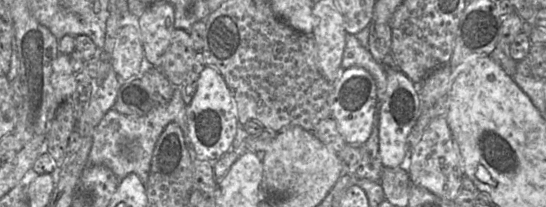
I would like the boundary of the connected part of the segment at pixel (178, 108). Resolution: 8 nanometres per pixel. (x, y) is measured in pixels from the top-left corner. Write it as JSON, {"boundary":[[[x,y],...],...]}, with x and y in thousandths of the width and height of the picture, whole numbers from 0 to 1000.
{"boundary":[[[319,420],[317,464],[304,507],[258,560],[222,551],[211,527],[198,531],[168,638],[168,710],[161,754],[161,802],[189,797],[198,807],[216,874],[247,836],[267,899],[273,874],[277,754],[284,696],[300,618],[313,589],[321,589],[333,628],[337,681],[352,715],[344,662],[341,599],[342,507],[337,498],[330,420]]]}

